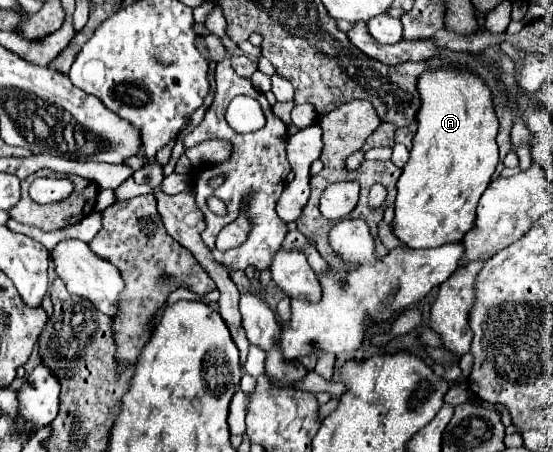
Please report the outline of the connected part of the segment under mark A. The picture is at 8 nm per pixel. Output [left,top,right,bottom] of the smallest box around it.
[392,68,498,248]

